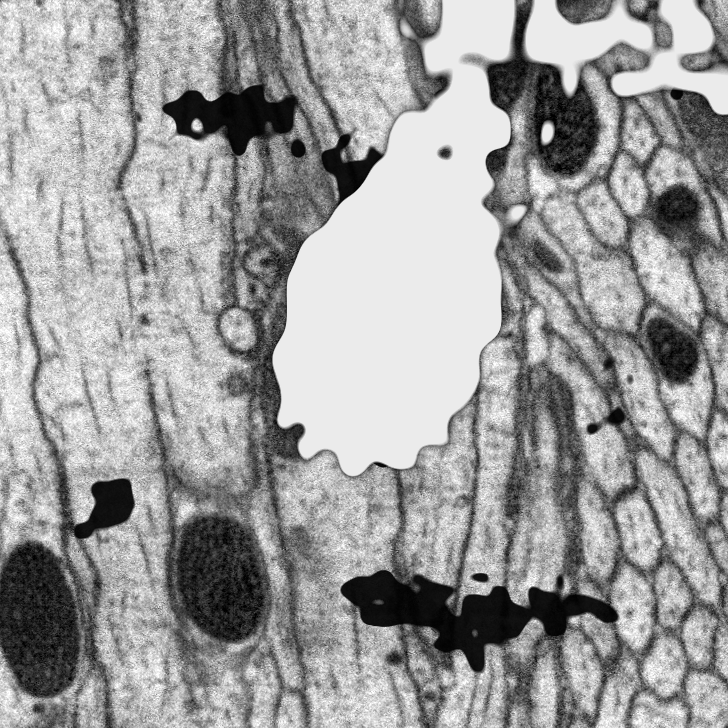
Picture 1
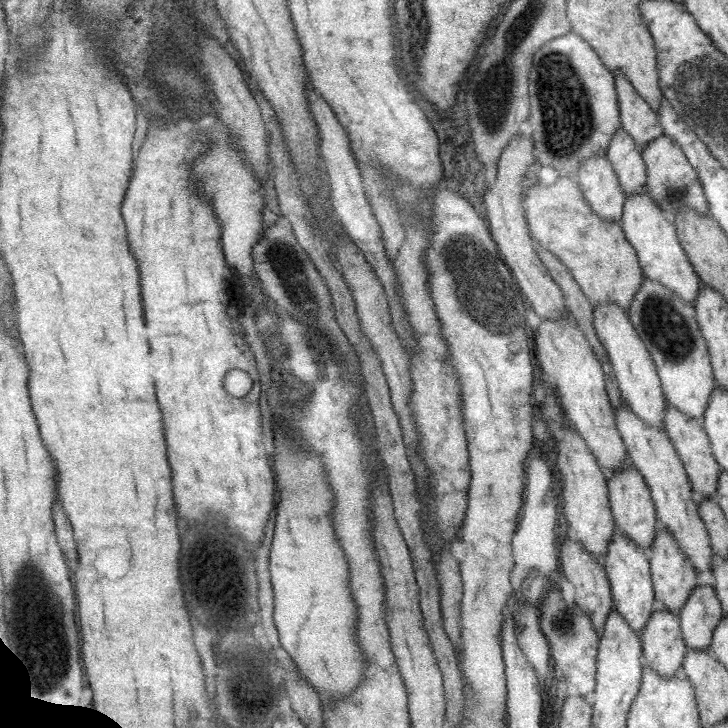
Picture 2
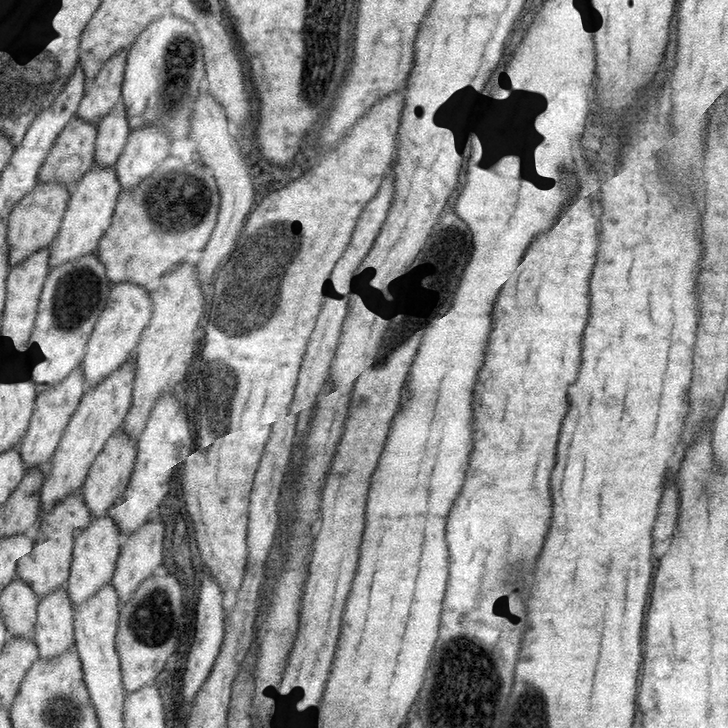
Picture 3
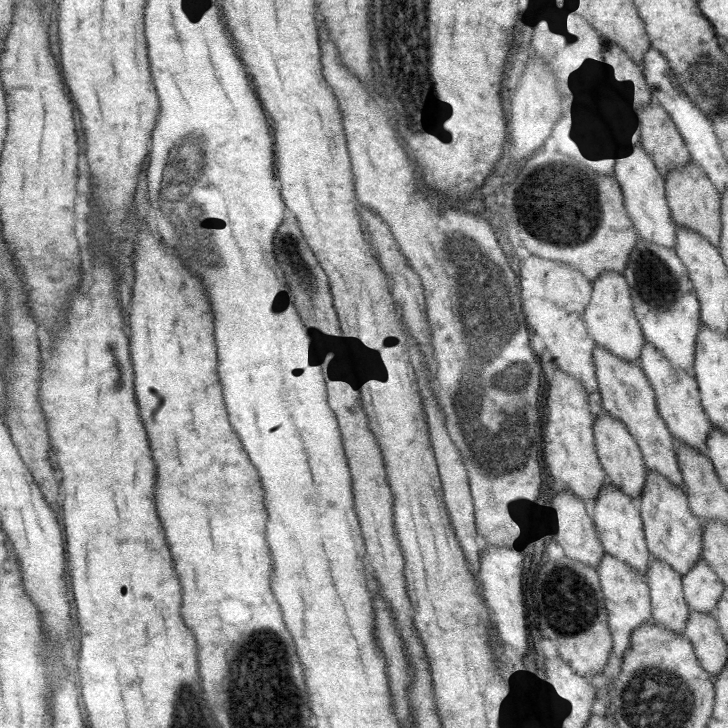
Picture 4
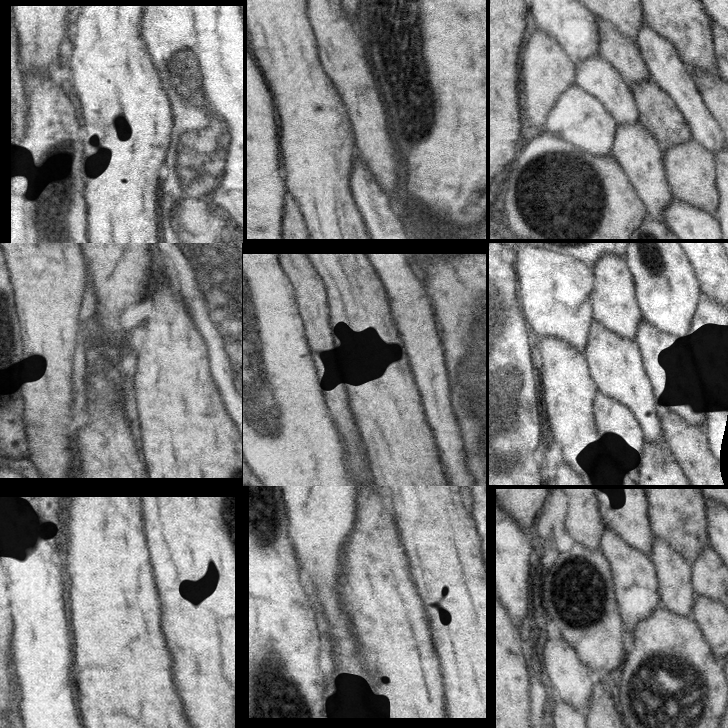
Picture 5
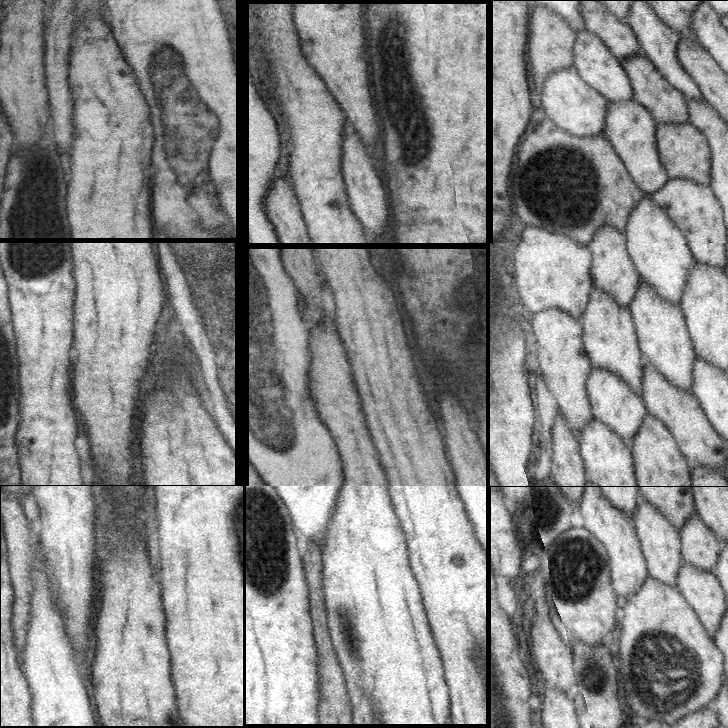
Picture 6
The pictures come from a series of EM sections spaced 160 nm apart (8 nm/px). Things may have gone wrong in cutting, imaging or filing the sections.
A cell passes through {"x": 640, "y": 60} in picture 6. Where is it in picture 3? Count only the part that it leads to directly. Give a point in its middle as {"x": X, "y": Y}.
{"x": 72, "y": 155}

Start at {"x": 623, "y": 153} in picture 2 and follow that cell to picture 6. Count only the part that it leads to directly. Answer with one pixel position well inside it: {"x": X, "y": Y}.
{"x": 591, "y": 60}

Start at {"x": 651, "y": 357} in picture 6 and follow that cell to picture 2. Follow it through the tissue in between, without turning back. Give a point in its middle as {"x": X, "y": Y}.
{"x": 687, "y": 435}

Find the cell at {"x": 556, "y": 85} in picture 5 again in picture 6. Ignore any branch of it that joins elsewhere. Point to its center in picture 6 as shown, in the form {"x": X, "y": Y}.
{"x": 550, "y": 44}

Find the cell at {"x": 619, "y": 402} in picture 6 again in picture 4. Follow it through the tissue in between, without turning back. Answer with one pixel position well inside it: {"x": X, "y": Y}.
{"x": 625, "y": 469}

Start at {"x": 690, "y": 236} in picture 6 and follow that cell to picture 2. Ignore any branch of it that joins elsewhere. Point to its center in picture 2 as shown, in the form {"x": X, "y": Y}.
{"x": 713, "y": 316}

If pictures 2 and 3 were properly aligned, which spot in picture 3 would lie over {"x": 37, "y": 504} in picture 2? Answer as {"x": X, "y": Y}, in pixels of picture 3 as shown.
{"x": 682, "y": 510}

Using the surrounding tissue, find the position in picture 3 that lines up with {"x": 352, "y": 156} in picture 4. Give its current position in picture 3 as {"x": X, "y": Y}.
{"x": 383, "y": 150}

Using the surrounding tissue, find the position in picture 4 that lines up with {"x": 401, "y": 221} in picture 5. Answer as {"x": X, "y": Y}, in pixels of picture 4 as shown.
{"x": 397, "y": 225}

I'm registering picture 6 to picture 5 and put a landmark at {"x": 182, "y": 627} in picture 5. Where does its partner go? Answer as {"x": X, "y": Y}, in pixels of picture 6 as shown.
{"x": 193, "y": 624}

